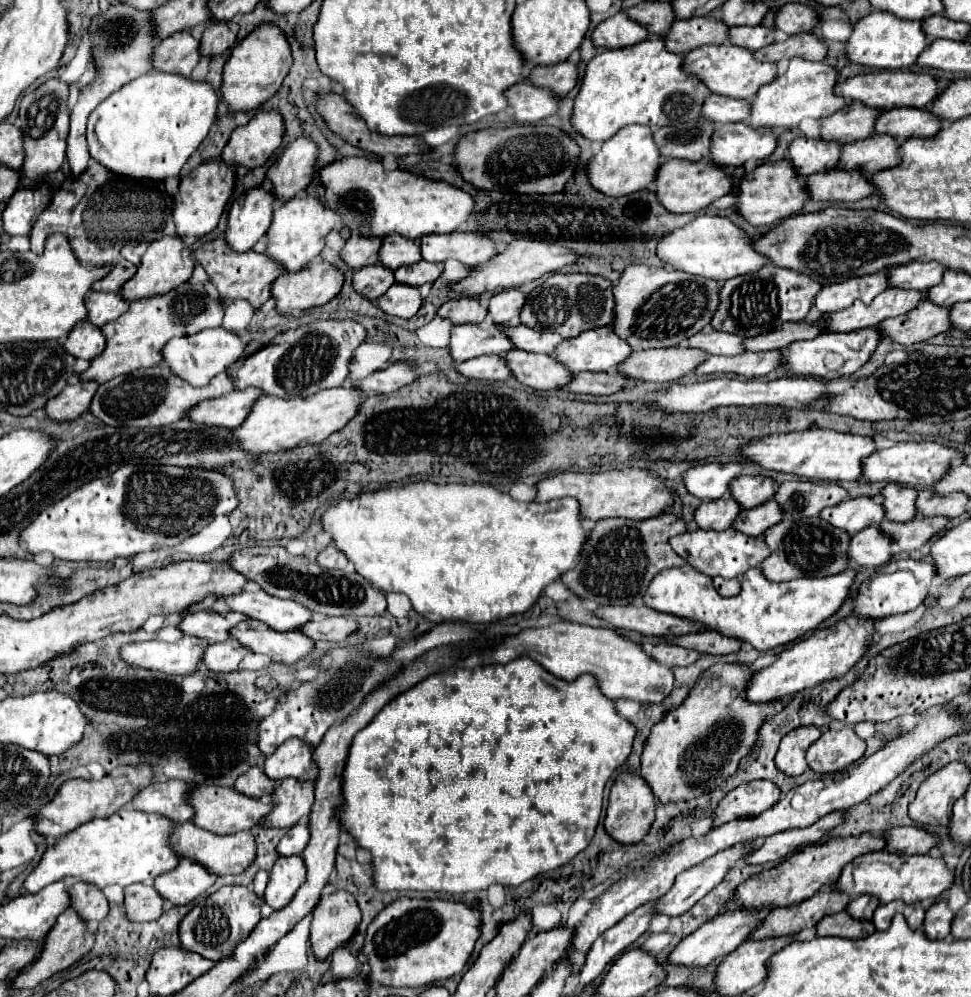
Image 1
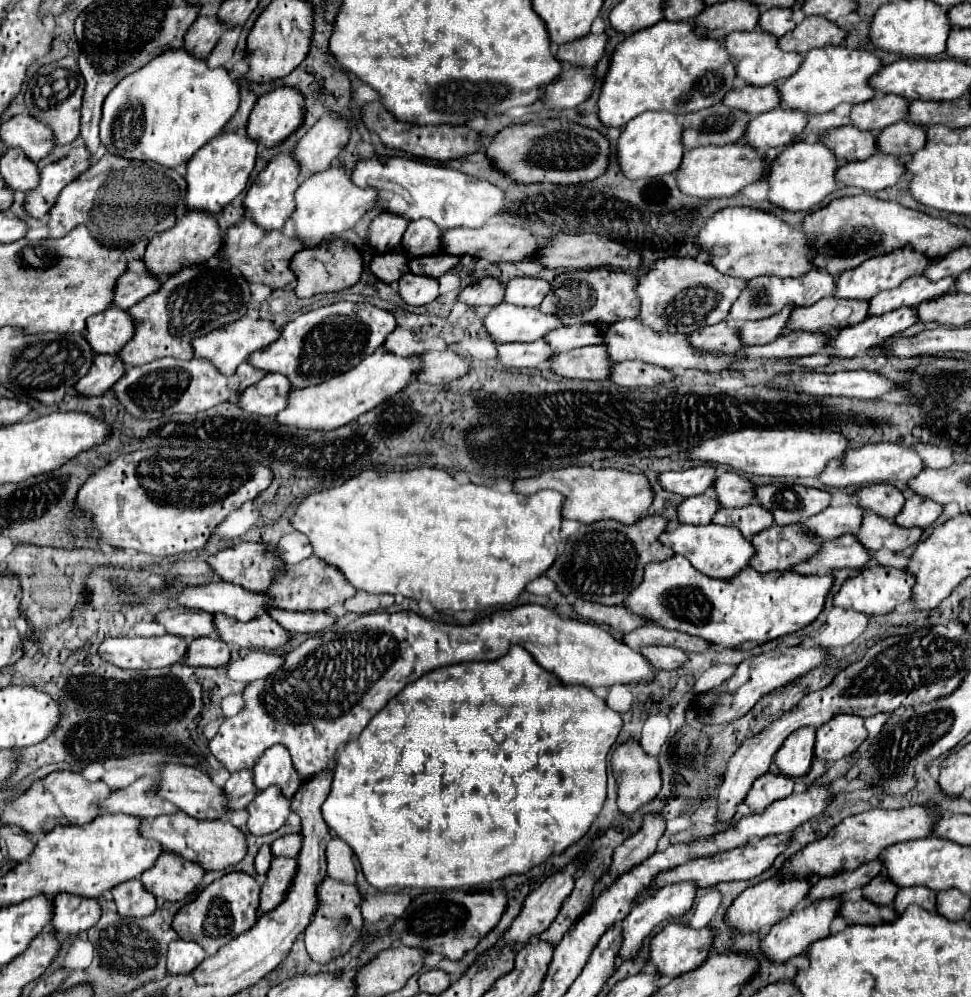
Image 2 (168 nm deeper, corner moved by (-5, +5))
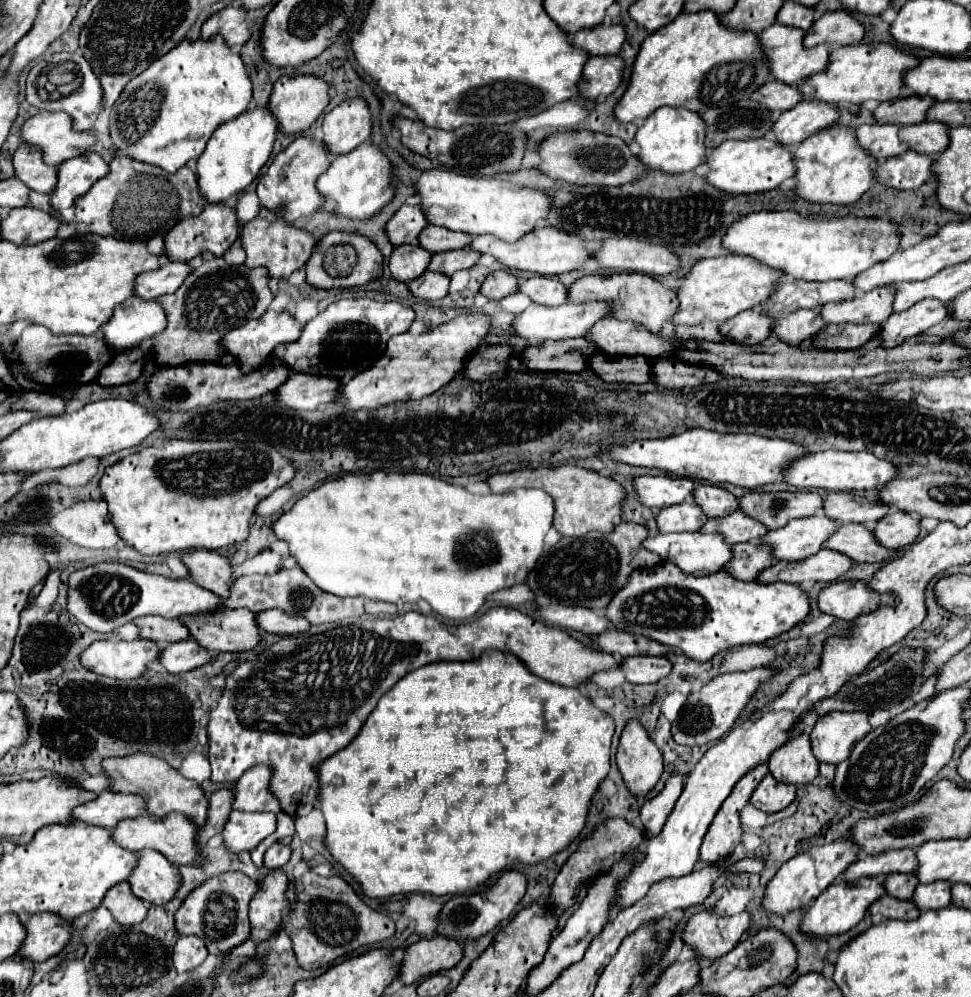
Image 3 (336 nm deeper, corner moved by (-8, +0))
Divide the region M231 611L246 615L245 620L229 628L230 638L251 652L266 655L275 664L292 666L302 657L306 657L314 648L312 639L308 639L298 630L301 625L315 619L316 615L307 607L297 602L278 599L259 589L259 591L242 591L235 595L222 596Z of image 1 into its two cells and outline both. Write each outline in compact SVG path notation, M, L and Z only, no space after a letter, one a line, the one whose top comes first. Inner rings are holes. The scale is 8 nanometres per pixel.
M259 589L242 591L235 595L222 596L231 611L246 615L246 618L264 623L270 630L293 631L315 619L316 615L297 602L278 599Z
M250 618L229 628L230 638L251 652L266 655L275 664L292 666L306 657L314 648L312 639L301 634L300 630L275 631L264 623Z

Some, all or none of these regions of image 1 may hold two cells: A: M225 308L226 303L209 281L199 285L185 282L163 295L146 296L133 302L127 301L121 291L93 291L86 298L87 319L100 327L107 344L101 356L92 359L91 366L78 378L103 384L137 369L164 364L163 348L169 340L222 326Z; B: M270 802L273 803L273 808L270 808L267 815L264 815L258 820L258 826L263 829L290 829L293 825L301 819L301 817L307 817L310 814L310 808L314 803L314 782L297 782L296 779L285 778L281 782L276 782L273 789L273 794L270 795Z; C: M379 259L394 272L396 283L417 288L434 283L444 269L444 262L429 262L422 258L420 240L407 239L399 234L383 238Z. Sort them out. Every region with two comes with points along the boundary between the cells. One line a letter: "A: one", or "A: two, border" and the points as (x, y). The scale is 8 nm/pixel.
A: two, border (130, 302), (123, 314), (110, 320), (100, 328)
B: one
C: two, border (421, 257), (411, 264), (402, 264), (394, 272)

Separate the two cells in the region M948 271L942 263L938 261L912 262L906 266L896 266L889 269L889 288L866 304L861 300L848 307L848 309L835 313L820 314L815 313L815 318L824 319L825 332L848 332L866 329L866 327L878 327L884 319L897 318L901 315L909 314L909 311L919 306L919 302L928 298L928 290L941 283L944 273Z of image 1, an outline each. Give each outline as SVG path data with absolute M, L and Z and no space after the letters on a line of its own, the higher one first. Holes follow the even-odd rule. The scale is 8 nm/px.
M938 261L912 262L906 266L889 269L889 286L900 289L928 291L941 283L944 273L948 271Z
M889 286L869 304L856 300L848 309L835 313L815 313L814 317L824 319L825 332L858 331L866 327L878 327L884 319L909 314L909 311L919 306L919 302L927 298L928 291Z

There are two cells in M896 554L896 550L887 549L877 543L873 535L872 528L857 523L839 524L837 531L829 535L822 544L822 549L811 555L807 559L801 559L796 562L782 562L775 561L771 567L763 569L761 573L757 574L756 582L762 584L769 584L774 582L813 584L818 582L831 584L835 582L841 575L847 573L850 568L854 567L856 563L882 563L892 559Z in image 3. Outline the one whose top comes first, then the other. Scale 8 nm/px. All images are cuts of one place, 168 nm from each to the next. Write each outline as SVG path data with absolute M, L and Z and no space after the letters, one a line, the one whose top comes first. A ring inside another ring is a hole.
M857 523L839 524L837 531L825 539L822 548L841 552L854 564L887 562L896 554L896 550L877 543L872 528Z
M822 548L816 555L801 561L775 561L771 567L757 574L756 582L762 584L784 582L798 585L802 582L831 584L853 567L854 562L845 555L841 555L841 552Z

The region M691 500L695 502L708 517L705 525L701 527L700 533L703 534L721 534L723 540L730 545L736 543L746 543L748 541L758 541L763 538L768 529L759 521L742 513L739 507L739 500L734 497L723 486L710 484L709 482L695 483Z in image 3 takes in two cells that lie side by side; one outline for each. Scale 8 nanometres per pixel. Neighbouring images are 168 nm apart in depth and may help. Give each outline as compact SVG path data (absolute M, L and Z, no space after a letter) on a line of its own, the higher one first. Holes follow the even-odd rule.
M709 482L695 483L691 500L695 502L708 518L726 517L736 511L739 500L723 486Z
M736 509L730 515L721 518L708 518L701 527L700 533L721 534L723 540L730 545L758 541L763 538L768 529L759 521Z

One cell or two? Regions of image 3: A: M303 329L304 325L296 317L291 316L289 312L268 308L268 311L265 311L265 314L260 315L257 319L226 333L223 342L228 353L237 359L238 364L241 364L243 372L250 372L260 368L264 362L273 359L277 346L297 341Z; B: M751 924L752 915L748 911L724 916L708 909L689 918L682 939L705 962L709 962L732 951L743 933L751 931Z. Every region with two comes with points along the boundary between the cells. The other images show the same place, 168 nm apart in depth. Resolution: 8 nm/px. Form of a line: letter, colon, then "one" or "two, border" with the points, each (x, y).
A: one
B: one

